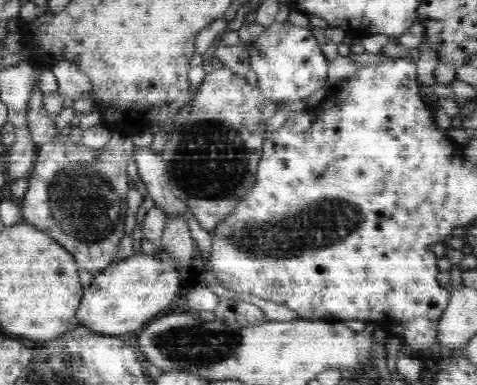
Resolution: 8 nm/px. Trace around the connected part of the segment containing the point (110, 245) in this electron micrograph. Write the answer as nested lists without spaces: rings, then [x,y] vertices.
[[[113,132],[109,142],[100,149],[83,145],[77,133],[66,139],[57,136],[37,149],[33,170],[27,178],[27,192],[18,200],[23,219],[69,250],[81,271],[89,271],[91,274],[105,271],[115,261],[119,244],[126,236],[127,192],[133,186],[127,175],[127,164],[134,156],[135,147],[131,135]]]

